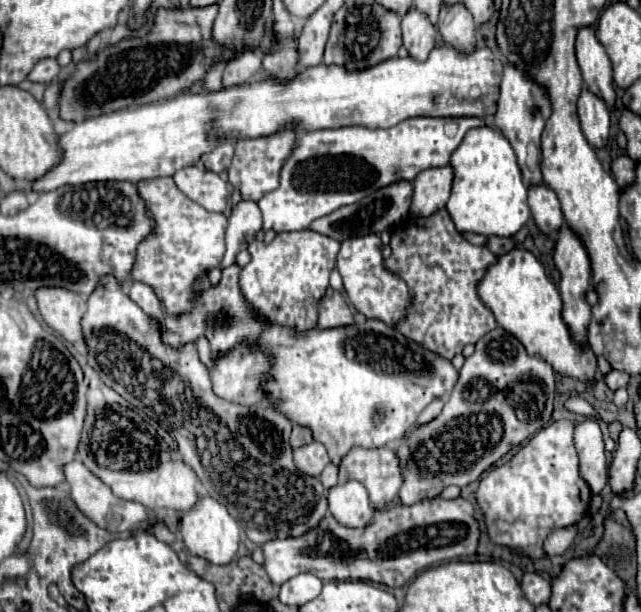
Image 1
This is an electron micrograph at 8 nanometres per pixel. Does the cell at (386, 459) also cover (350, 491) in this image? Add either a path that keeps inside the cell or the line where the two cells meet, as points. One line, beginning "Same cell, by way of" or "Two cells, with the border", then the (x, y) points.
Two cells, with the border (338, 483), (344, 484), (349, 480), (361, 482), (367, 489), (369, 498), (376, 509)

